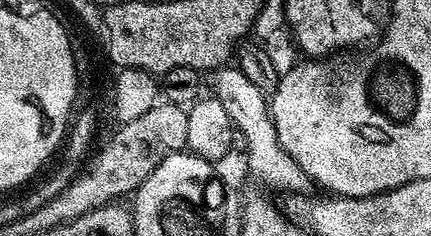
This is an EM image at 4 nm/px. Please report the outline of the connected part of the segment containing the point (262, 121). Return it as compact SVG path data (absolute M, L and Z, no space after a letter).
M225 64L215 70L207 71L206 90L211 97L226 108L235 130L246 136L246 157L248 170L264 186L272 190L286 190L284 192L304 192L309 189L310 183L306 172L294 164L290 152L278 144L278 132L272 123L270 98L258 90L256 83L248 80L240 67L236 64Z

